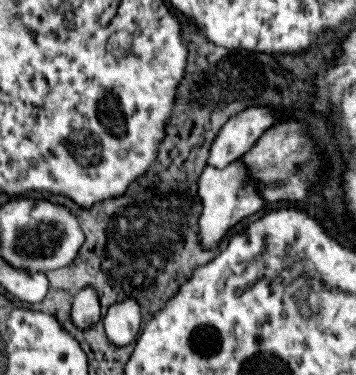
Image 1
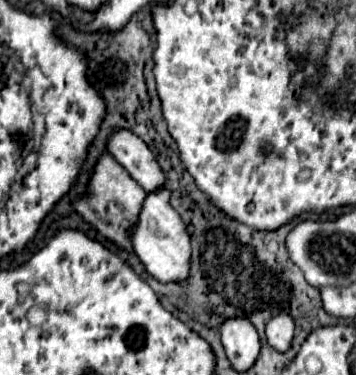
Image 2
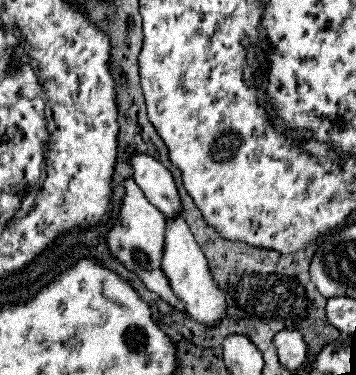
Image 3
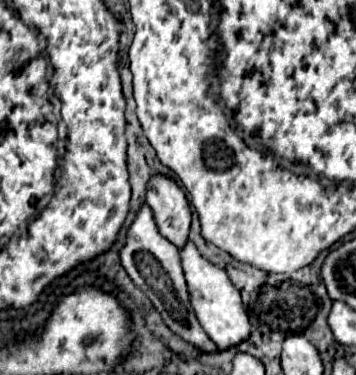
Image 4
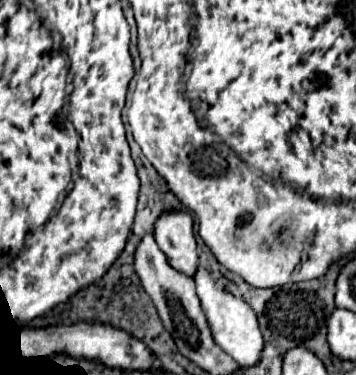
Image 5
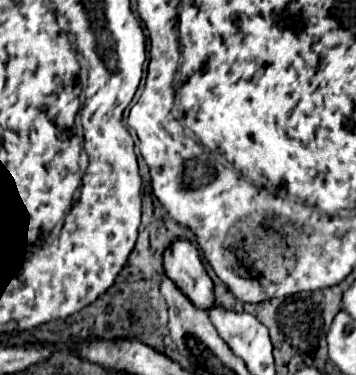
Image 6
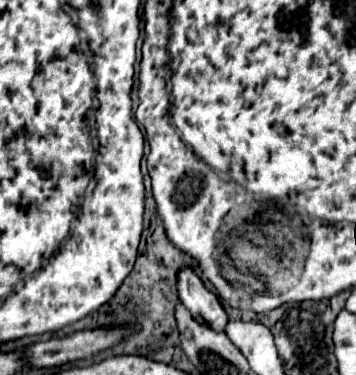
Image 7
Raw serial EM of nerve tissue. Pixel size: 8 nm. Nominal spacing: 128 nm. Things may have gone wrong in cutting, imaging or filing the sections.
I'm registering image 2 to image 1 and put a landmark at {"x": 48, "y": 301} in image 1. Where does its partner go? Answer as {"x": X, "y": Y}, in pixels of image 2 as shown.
{"x": 307, "y": 301}

